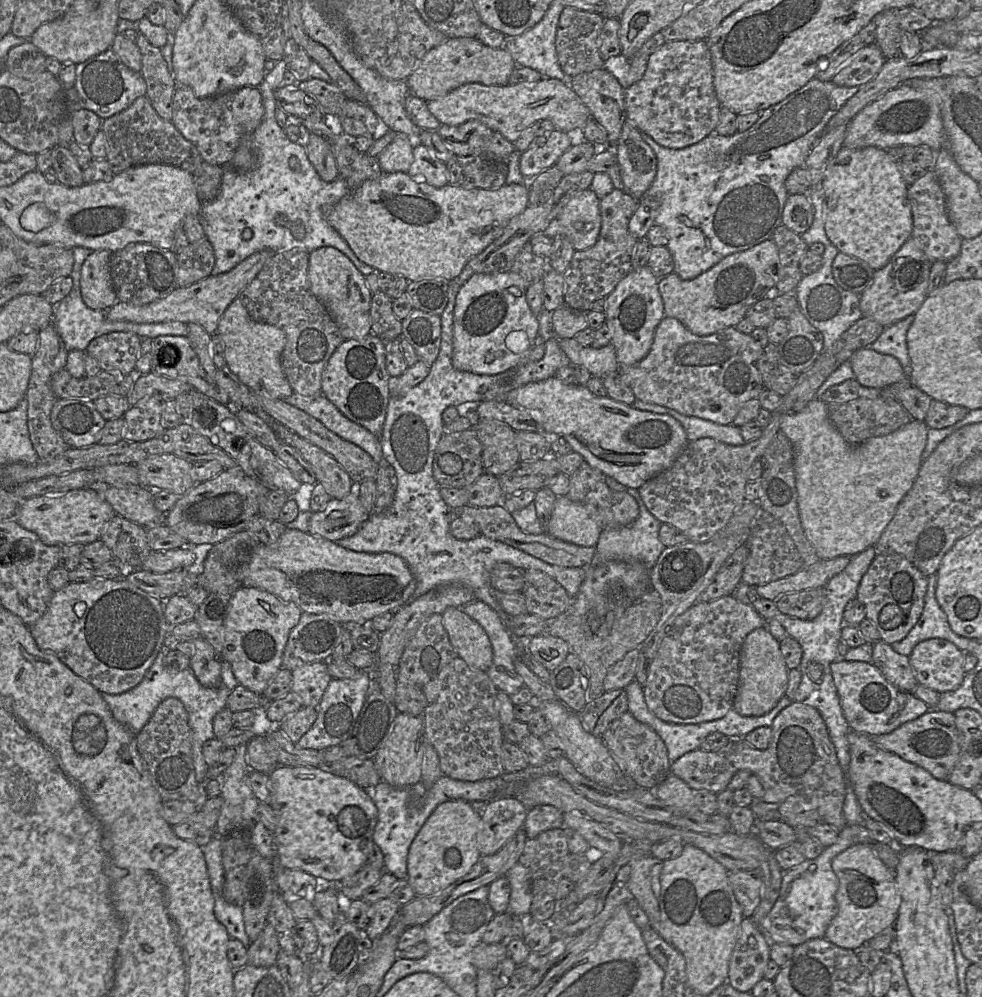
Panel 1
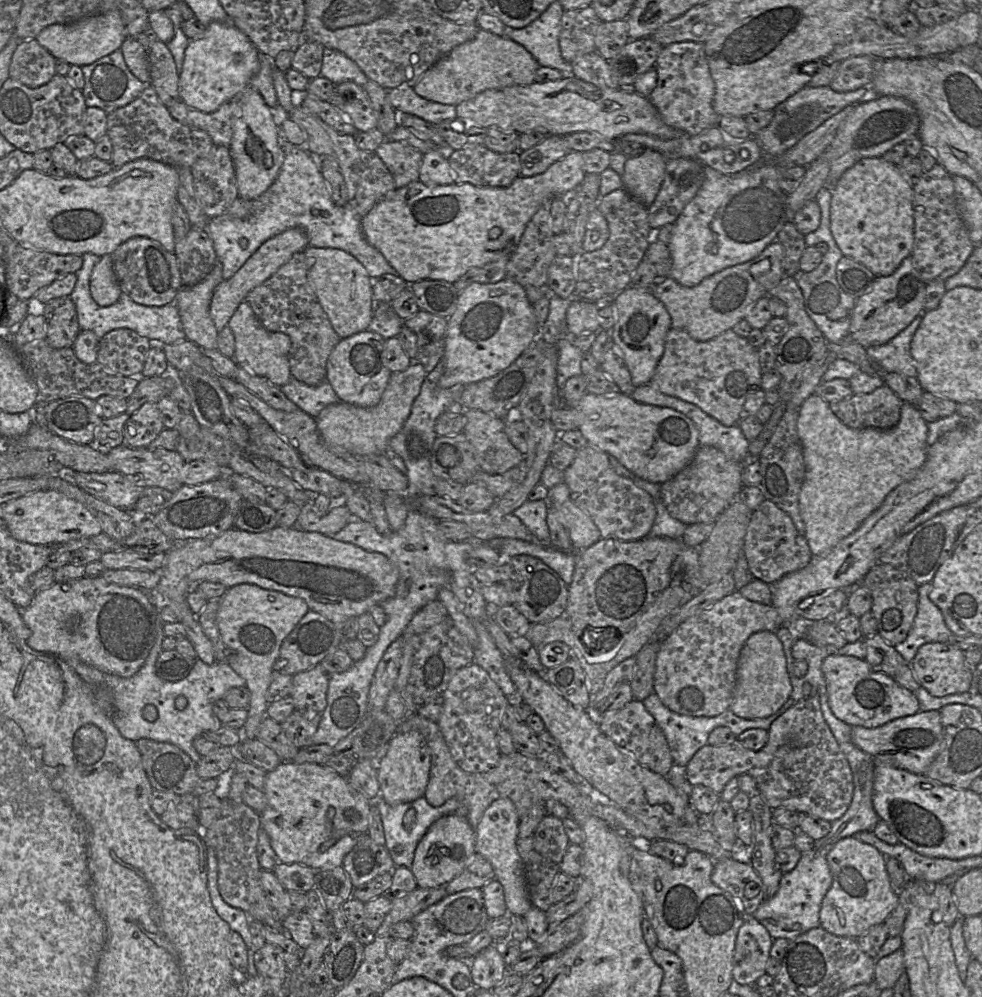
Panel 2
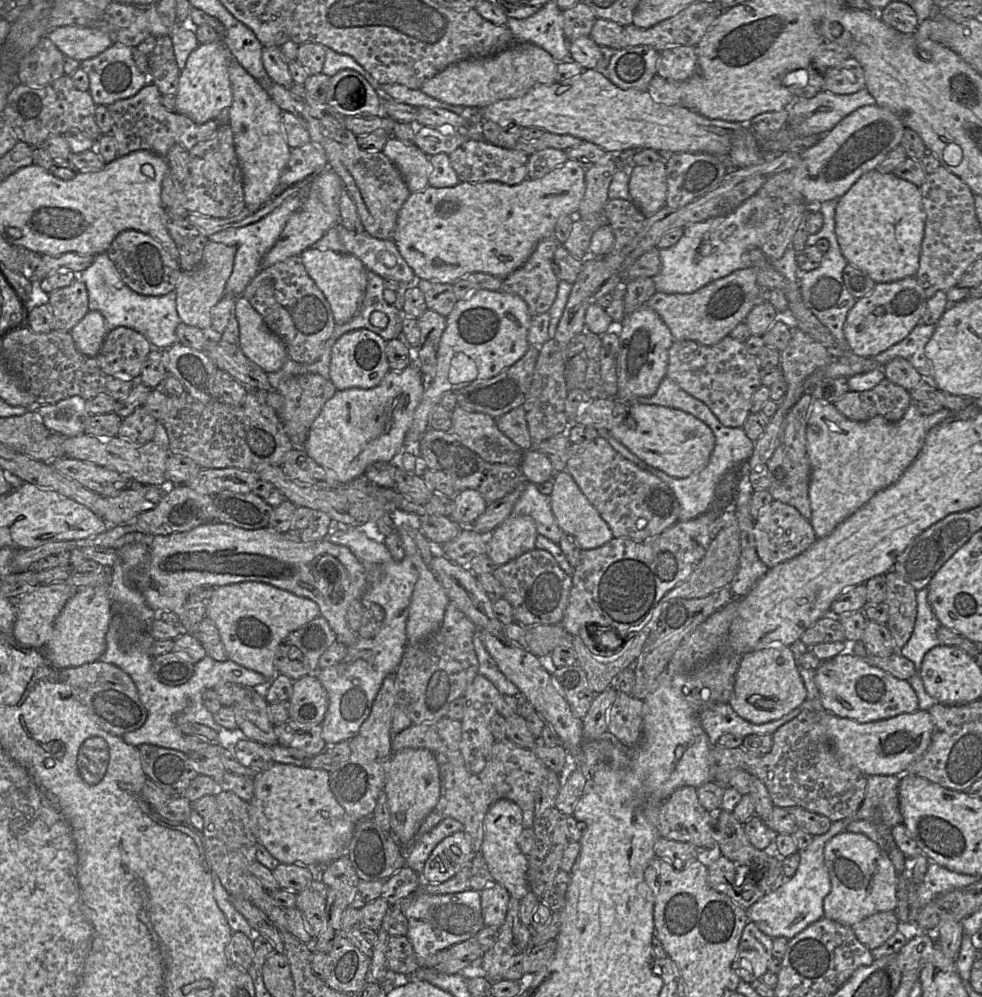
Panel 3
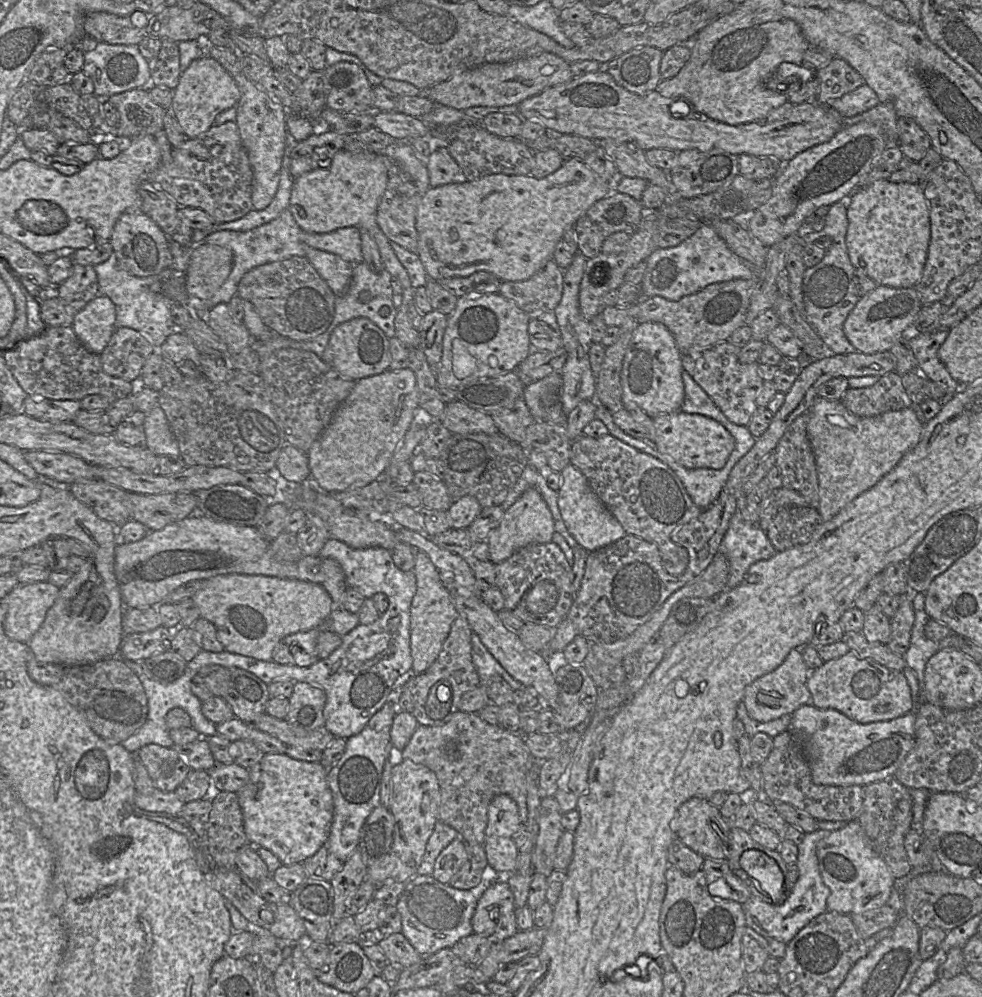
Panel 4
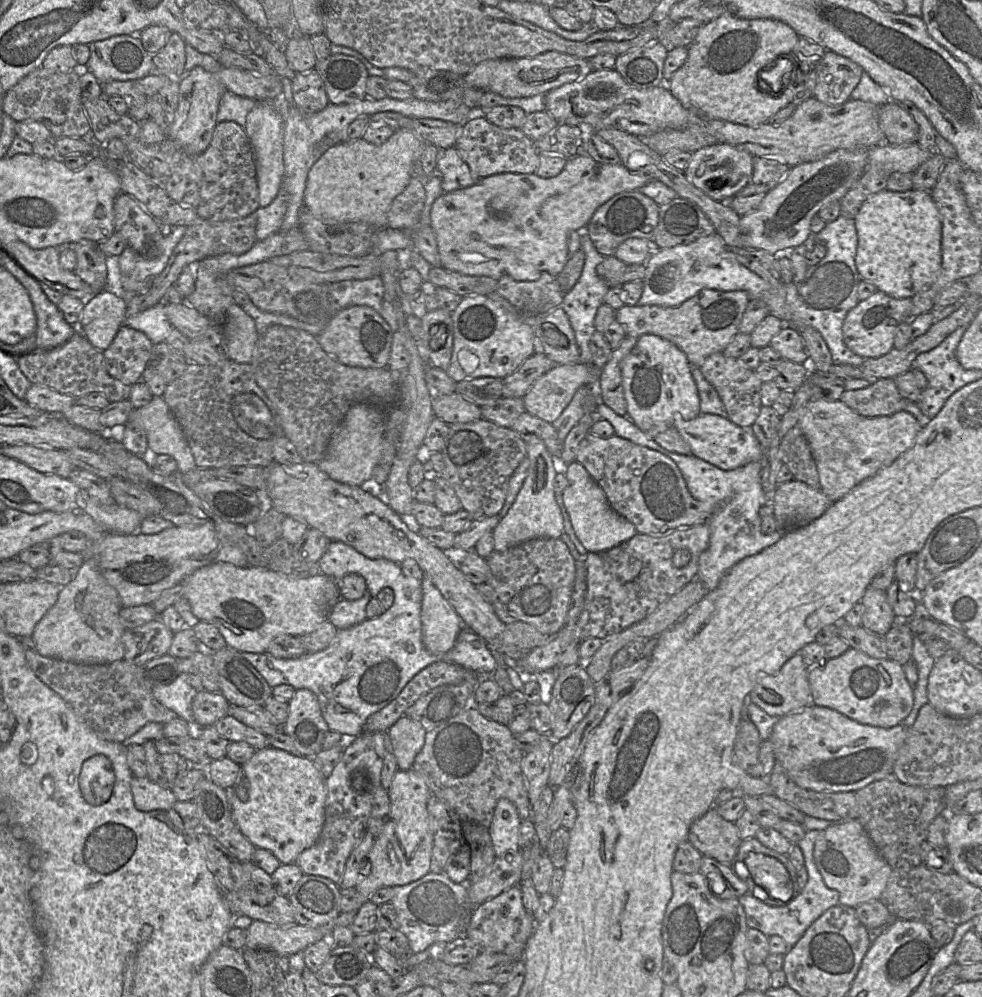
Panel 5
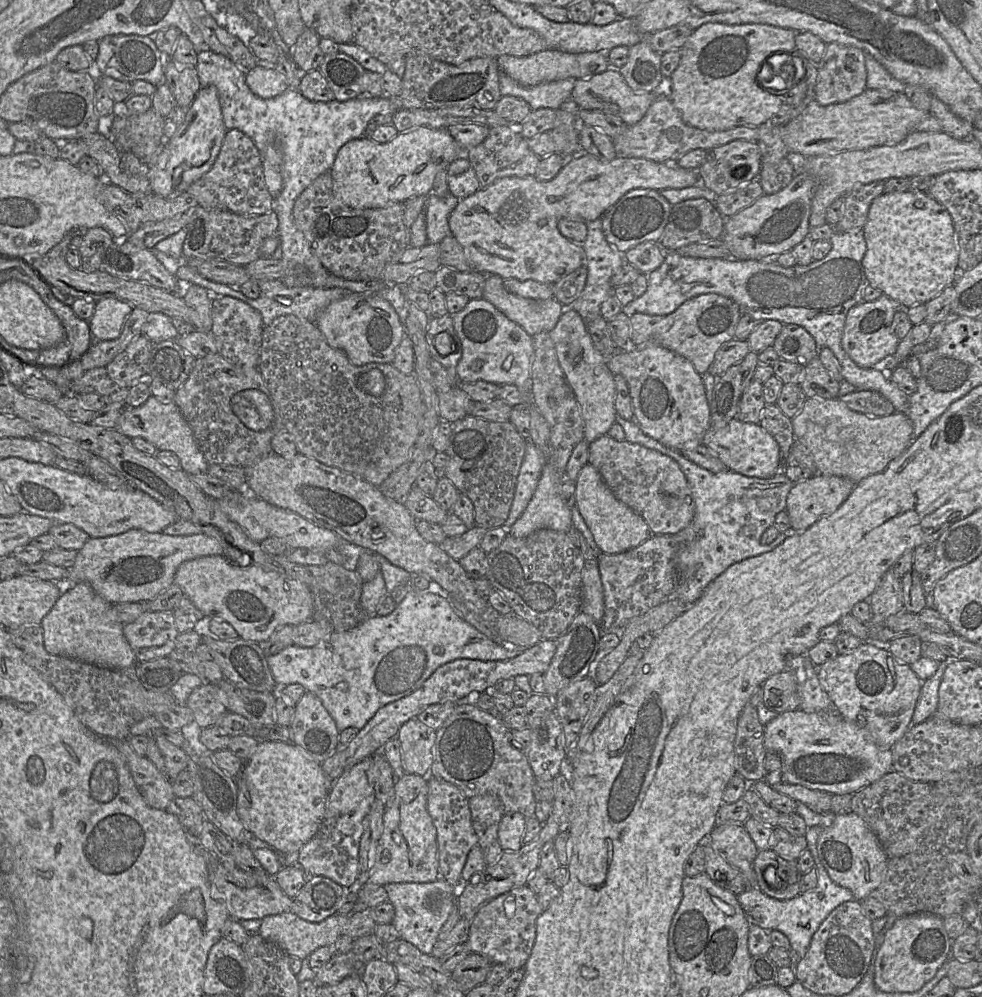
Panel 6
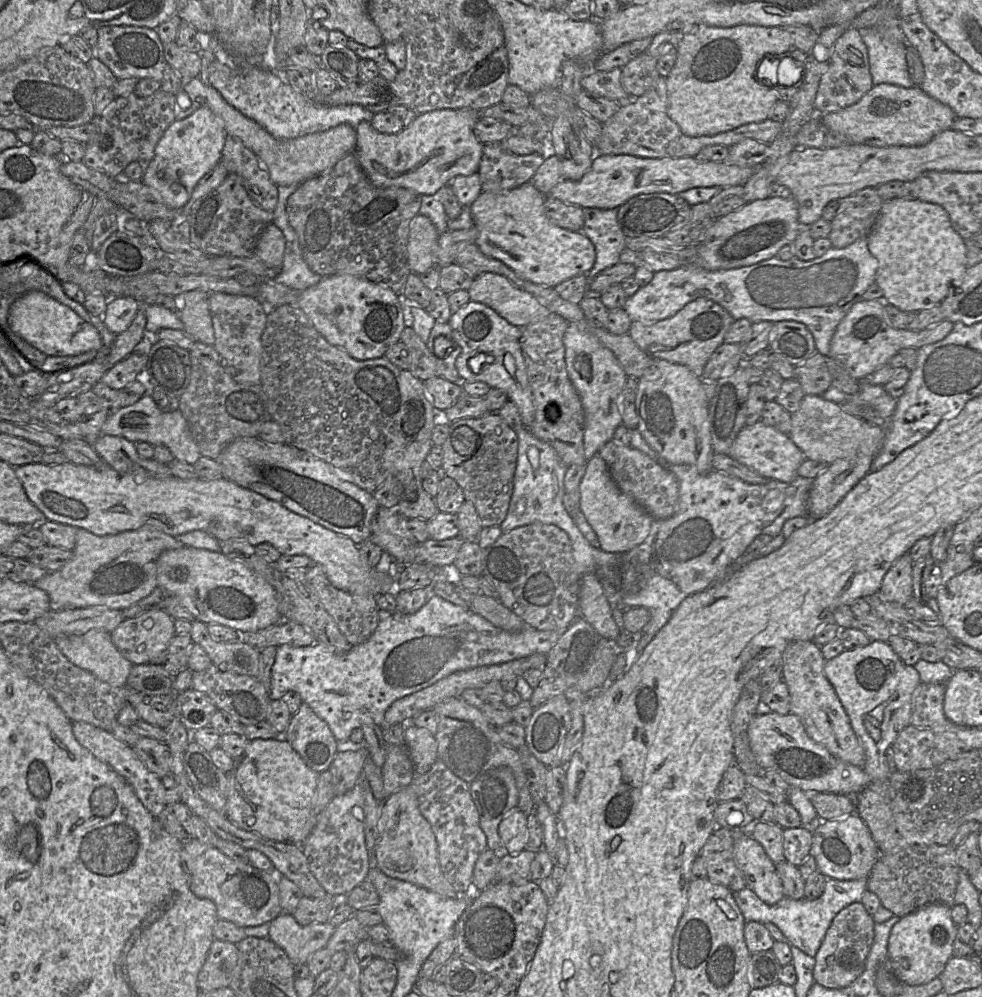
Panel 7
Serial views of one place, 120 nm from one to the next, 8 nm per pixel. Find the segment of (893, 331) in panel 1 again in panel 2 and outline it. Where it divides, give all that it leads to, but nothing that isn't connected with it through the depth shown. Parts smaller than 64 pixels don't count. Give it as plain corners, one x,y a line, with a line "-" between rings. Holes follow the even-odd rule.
918,315
889,342
866,348
869,358
880,373
897,372
909,377
917,377
917,362
911,355
910,345
921,321
922,315

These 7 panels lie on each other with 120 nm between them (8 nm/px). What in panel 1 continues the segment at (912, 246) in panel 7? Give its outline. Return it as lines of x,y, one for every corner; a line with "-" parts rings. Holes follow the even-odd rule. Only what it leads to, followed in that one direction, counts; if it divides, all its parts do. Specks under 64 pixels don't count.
869,146
860,149
850,149
842,147
839,150
832,164
826,170
821,185
824,192
823,220
825,233
831,243
839,250
839,252
856,257
866,262
872,269
879,270
886,266
891,257
912,236
913,217
911,206
907,198
908,184
905,182
902,176
898,162
893,161
885,149
874,146

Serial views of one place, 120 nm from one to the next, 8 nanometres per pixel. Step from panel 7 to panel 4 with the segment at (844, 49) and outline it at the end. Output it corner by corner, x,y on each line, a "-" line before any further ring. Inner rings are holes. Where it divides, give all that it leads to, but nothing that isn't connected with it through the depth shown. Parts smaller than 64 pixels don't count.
834,57
828,65
817,70
819,79
819,92
816,102
827,105
830,100
841,98
843,95
855,90
865,83
863,77
845,60

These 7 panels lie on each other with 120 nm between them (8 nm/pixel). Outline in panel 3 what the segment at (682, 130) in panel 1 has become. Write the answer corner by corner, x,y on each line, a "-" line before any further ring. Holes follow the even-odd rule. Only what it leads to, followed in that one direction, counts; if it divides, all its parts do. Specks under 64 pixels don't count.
676,46
660,52
656,75
668,81
683,82
696,70
696,47

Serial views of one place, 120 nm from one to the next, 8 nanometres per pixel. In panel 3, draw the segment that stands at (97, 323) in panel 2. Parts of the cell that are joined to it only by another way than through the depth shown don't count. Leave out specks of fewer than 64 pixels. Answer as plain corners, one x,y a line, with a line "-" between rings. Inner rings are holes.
106,253
94,256
93,263
77,276
88,291
90,311
99,311
107,330
128,327
141,333
156,349
166,349
178,342
176,328
181,322
176,309
176,288
162,296
146,296
131,290
122,280
114,263

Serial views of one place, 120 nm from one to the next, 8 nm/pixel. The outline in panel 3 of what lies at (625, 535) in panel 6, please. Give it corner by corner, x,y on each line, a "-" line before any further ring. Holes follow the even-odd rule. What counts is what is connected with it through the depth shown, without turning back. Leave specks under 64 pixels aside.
566,470
555,474
550,496
552,512
558,526
564,533
573,536
582,550
599,548
614,538
608,524

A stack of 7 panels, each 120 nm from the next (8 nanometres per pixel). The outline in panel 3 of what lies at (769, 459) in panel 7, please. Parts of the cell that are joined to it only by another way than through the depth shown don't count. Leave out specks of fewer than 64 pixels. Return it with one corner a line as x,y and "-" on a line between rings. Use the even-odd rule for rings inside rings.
637,402
631,405
629,414
636,422
634,429
624,422
608,433
649,466
675,478
687,478
708,464
715,437
695,416
676,408

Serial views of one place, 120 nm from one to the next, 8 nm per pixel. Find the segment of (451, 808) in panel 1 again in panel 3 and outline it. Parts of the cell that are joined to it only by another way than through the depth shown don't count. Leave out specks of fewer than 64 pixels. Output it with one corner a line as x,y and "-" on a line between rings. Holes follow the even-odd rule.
455,832
433,849
420,877
426,883
445,882
468,866
474,854
469,834

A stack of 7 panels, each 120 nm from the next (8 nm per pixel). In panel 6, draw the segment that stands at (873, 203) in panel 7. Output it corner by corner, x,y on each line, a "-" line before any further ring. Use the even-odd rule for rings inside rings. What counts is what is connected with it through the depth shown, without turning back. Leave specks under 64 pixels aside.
875,181
856,187
846,196
841,216
834,231
846,232
854,228
862,229
872,201
884,193
884,182

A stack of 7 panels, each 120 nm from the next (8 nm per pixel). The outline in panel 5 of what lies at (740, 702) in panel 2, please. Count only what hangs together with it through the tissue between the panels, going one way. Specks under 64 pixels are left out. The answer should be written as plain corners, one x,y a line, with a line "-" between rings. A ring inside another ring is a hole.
800,653
793,655
775,675
761,676
749,694
751,701
769,716
782,718
794,710
812,705
812,692
808,680
809,668

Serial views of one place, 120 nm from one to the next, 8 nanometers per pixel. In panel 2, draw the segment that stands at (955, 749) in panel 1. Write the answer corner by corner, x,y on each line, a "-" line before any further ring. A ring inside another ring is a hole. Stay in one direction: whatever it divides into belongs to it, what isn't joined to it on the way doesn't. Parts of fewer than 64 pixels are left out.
938,710
919,711
876,728
853,726
851,738
853,743
871,755
876,763
887,763
915,774
924,774
942,746
941,714

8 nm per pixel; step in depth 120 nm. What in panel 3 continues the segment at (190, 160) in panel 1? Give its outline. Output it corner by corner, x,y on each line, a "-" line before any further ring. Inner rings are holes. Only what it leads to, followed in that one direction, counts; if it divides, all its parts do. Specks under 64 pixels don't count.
148,82
134,96
117,100
108,106
111,118
111,134
117,143
118,156
124,156
137,150
147,150
166,157
168,151
176,144
189,151
197,143
210,139
218,129
215,120
197,124
189,117
168,111
161,103
158,88

